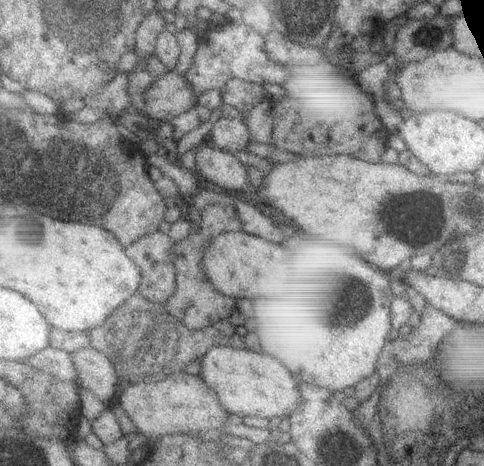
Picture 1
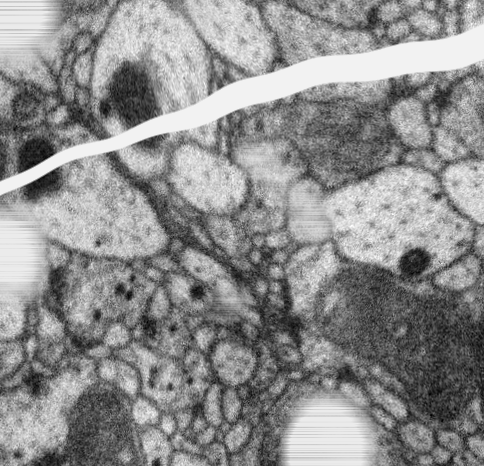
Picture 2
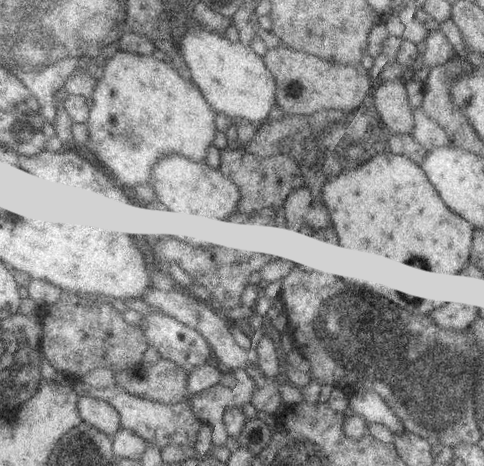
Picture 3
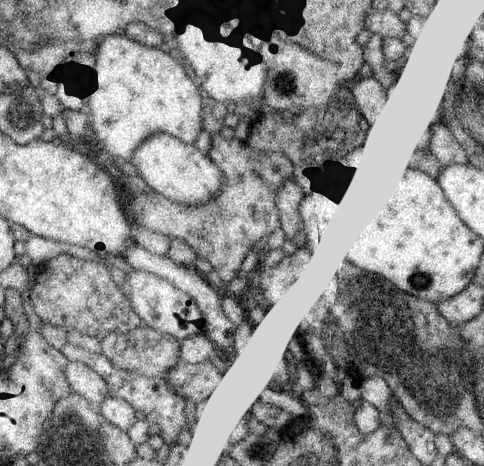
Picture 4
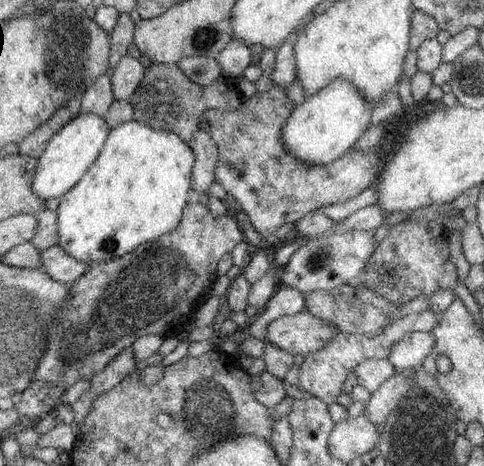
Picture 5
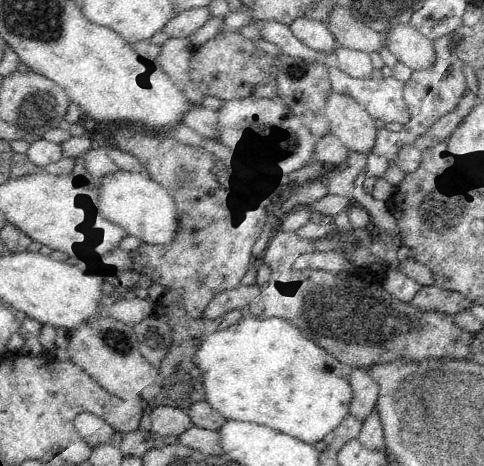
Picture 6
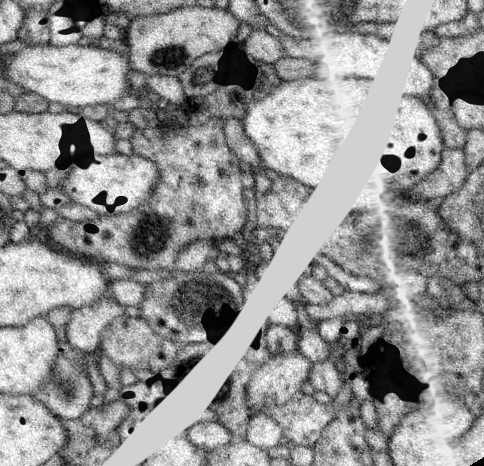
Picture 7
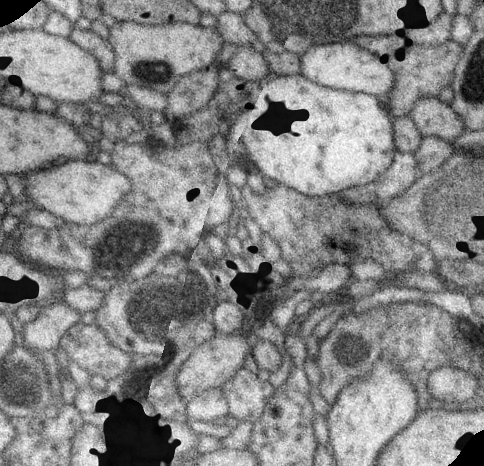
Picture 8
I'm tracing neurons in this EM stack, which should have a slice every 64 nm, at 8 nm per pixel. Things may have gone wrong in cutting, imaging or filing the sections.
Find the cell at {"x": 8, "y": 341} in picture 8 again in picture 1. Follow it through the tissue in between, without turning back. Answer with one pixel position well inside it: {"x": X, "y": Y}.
{"x": 445, "y": 141}

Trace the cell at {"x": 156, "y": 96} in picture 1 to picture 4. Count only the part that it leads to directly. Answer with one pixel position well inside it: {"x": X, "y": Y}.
{"x": 196, "y": 383}

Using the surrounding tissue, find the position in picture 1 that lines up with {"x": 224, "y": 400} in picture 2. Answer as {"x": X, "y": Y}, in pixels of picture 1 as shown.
{"x": 175, "y": 53}

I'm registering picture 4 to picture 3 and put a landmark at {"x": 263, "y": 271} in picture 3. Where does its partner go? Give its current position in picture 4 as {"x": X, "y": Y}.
{"x": 259, "y": 243}

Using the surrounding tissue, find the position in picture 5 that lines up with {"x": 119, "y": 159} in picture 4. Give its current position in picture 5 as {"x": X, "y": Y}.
{"x": 378, "y": 122}

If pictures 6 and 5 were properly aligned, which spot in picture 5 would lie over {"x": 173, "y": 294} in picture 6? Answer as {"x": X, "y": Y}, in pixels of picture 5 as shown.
{"x": 235, "y": 107}

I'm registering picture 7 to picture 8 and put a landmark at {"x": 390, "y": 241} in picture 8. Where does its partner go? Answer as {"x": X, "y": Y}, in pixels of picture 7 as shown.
{"x": 433, "y": 246}

